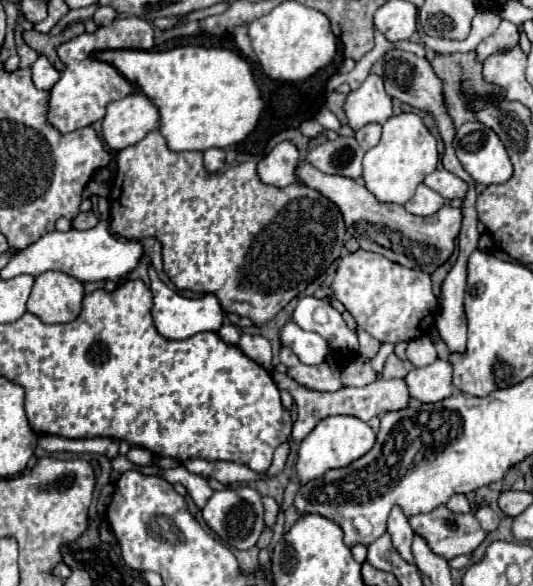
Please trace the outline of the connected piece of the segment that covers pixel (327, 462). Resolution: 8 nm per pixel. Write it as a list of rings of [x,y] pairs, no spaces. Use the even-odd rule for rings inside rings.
[[[329,416],[323,418],[313,432],[301,442],[299,446],[299,456],[297,456],[297,480],[301,484],[307,484],[309,480],[317,480],[321,476],[325,476],[327,470],[333,468],[345,468],[351,462],[359,460],[363,454],[367,454],[375,444],[375,432],[371,430],[371,426],[363,420],[357,420],[355,416]]]

